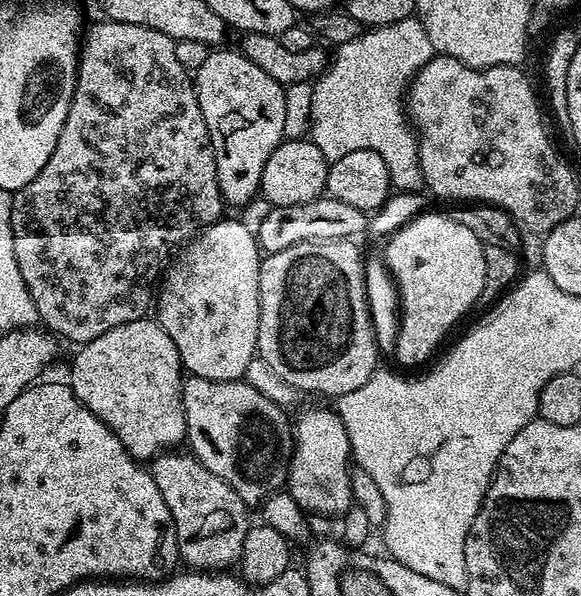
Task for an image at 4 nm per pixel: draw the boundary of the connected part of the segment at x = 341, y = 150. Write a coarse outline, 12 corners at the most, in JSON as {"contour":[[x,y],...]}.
{"contour":[[419,18],[339,45],[308,127],[329,162],[374,150],[423,193],[406,93],[433,58]]}

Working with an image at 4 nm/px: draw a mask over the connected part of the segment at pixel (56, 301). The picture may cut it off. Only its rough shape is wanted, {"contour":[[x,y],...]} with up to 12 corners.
{"contour":[[83,33],[14,258],[76,346],[226,211],[176,41]]}

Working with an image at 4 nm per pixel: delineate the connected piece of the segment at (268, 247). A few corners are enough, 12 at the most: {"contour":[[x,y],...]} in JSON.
{"contour":[[325,194],[269,207],[256,231],[265,253],[347,240],[369,217]]}

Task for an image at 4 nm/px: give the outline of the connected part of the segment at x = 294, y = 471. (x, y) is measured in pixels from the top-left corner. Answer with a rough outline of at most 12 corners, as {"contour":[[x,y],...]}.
{"contour":[[331,407],[294,420],[288,495],[343,517],[352,447]]}

